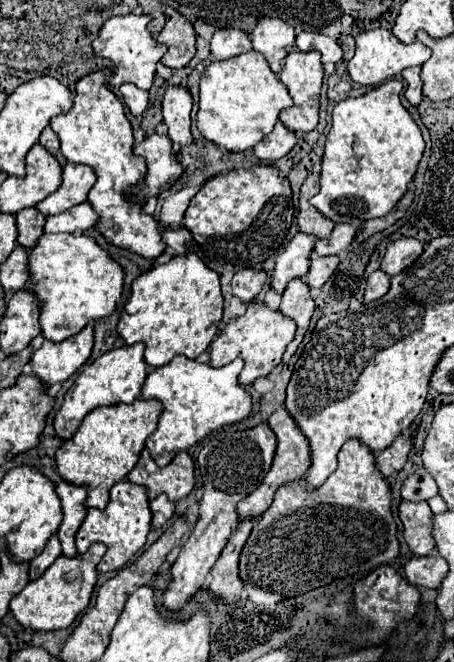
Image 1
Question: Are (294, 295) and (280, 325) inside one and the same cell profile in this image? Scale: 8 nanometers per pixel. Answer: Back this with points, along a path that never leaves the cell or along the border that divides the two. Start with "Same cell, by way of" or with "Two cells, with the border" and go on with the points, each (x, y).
Two cells, with the border (278, 311), (283, 316), (294, 320), (297, 325), (295, 337), (287, 346), (279, 367)

